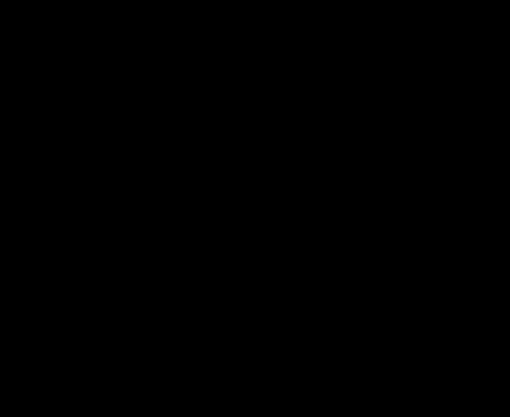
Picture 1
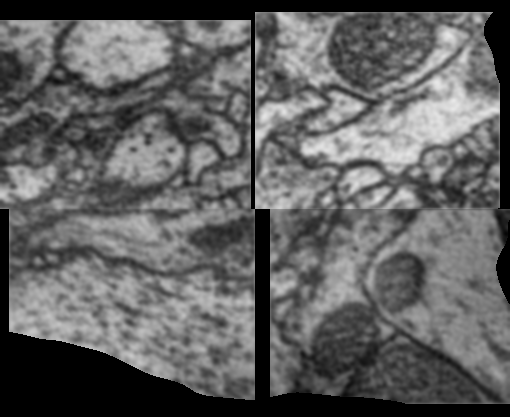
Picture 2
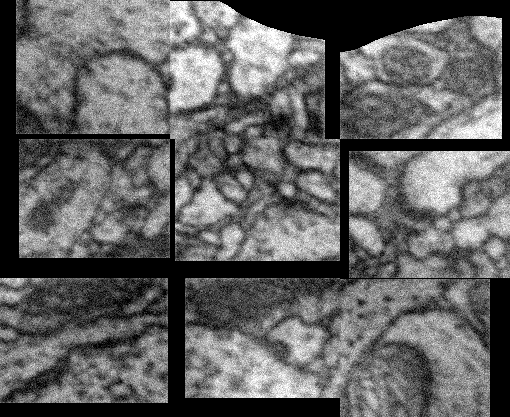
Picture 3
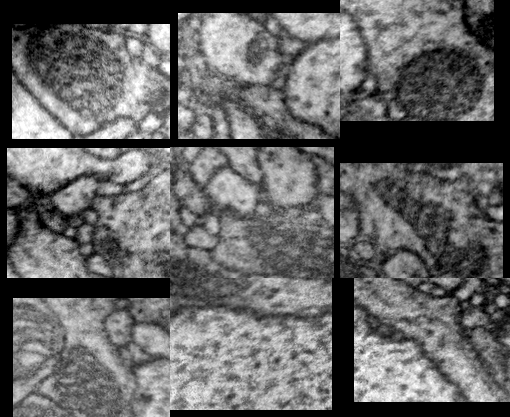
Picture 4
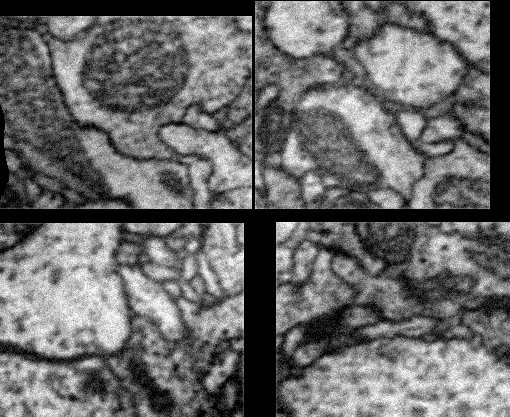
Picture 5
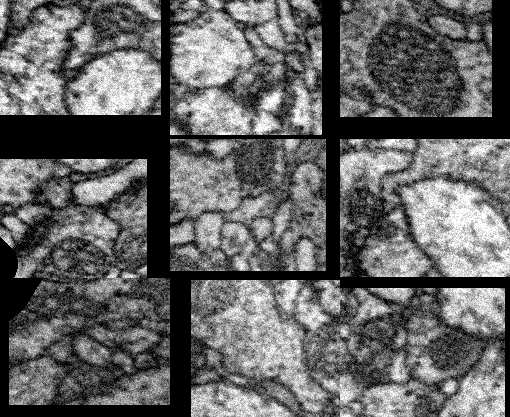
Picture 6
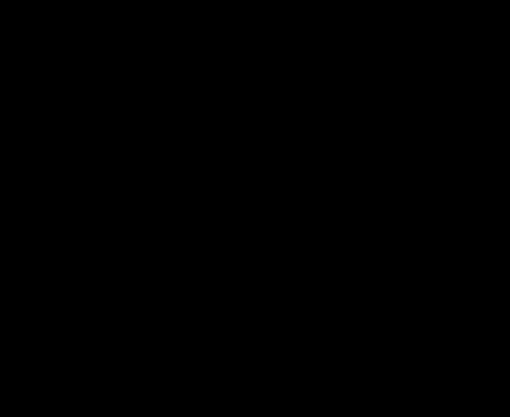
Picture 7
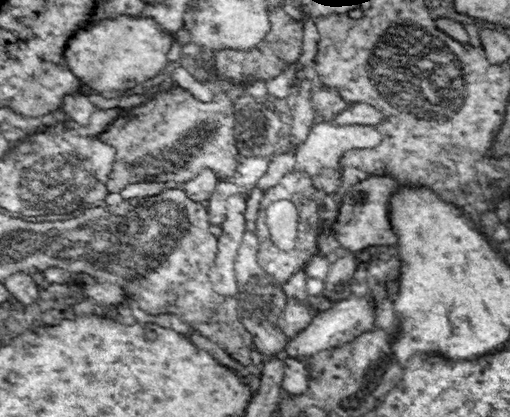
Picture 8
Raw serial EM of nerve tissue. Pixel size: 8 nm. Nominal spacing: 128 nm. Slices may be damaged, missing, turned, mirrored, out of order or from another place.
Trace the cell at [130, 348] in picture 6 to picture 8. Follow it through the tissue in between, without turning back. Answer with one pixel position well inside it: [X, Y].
[103, 294]

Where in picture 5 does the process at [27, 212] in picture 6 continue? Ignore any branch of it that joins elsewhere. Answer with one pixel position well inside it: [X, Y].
[411, 125]

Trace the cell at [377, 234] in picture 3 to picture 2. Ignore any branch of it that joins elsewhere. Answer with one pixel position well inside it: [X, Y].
[357, 178]

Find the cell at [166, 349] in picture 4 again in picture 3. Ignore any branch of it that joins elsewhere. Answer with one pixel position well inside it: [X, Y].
[305, 339]

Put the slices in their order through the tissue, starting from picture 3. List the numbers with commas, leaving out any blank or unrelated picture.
3, 4, 2, 5, 8, 6

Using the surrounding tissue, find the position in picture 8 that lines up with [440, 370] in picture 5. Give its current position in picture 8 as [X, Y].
[104, 346]

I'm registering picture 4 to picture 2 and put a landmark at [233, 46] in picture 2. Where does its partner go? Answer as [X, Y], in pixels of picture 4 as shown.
[233, 80]

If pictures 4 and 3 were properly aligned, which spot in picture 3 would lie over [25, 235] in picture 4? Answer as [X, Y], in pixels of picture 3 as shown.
[381, 289]

